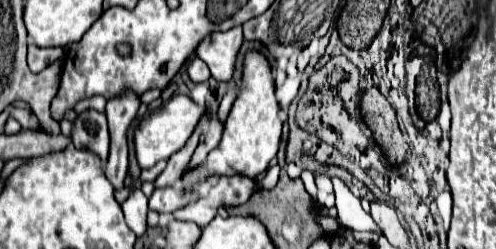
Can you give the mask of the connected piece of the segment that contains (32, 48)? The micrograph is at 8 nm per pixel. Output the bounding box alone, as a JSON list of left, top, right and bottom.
[28,43,66,73]

